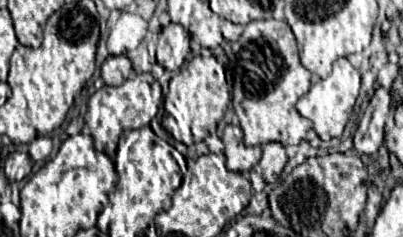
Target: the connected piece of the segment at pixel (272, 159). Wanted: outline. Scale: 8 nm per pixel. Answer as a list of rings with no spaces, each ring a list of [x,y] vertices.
[[[270,142],[270,144],[262,146],[260,168],[262,168],[262,176],[266,182],[276,182],[280,172],[284,170],[286,162],[288,162],[288,156],[280,142]]]

